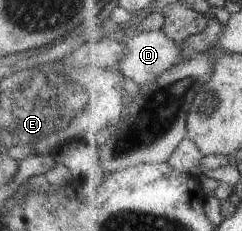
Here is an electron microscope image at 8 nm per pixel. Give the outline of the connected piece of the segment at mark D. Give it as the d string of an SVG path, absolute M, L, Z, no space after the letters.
M163 30L136 33L127 39L127 55L118 68L125 78L147 85L183 61L181 46Z

